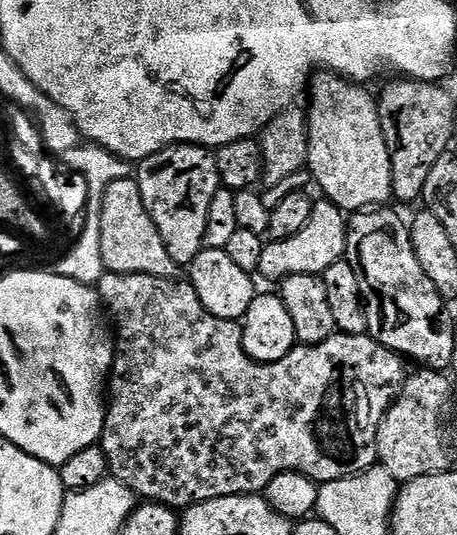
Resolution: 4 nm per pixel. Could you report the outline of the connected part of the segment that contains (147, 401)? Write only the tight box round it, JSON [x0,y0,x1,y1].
[97,271,408,509]

